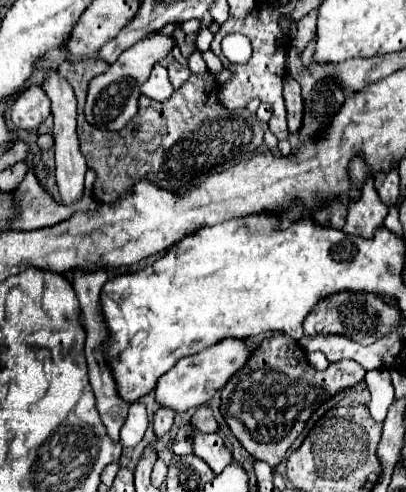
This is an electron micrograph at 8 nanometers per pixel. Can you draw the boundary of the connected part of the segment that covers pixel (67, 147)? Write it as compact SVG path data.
M54 65L48 67L48 73L42 79L42 89L52 101L52 117L54 117L54 153L56 153L56 181L60 187L60 195L64 203L72 203L82 197L84 191L84 173L88 169L84 155L80 153L80 143L76 135L76 97L70 83L58 75Z

